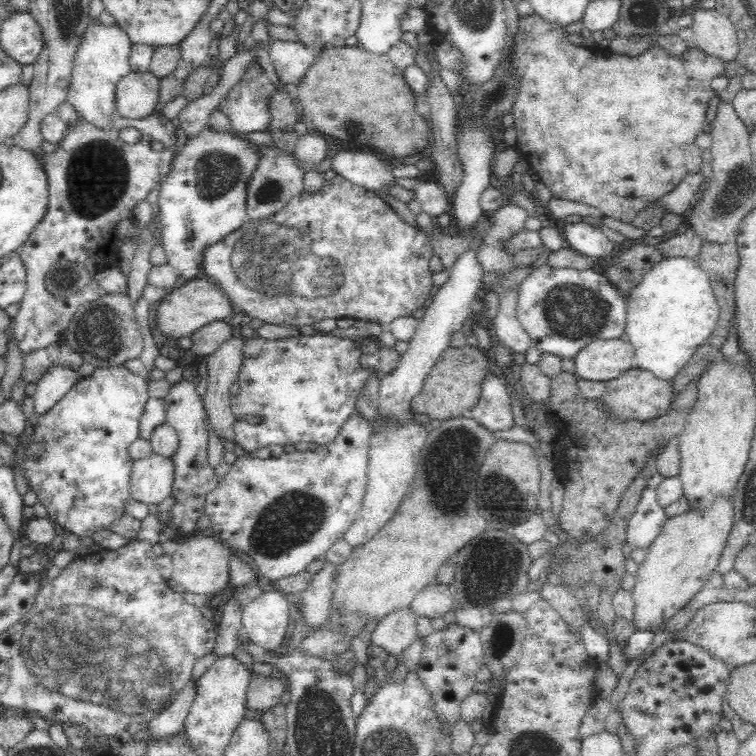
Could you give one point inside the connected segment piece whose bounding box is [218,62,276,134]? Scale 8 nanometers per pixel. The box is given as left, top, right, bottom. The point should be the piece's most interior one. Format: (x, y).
(246, 105)

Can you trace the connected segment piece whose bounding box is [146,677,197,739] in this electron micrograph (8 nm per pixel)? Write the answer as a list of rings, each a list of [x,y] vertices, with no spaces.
[[[191,677],[188,684],[177,692],[176,698],[164,709],[164,712],[160,712],[160,716],[155,716],[148,722],[146,728],[151,731],[150,739],[182,733],[196,694],[197,680]]]

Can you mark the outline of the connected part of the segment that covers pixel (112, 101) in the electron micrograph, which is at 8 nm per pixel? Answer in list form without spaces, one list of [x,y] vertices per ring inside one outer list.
[[[105,21],[90,22],[86,34],[84,34],[84,40],[78,48],[76,54],[71,84],[69,87],[69,94],[67,102],[74,108],[74,111],[78,114],[80,119],[84,119],[86,123],[104,131],[108,131],[113,128],[114,118],[116,116],[116,88],[118,82],[127,76],[130,72],[130,48],[132,42],[128,38],[128,35],[116,25],[107,25]]]

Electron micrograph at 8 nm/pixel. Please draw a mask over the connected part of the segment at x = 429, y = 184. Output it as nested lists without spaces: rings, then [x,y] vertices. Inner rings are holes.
[[[416,178],[416,180],[416,188],[413,192],[415,200],[422,205],[423,211],[434,220],[447,219],[451,208],[447,191],[440,186],[437,179],[430,181]]]

